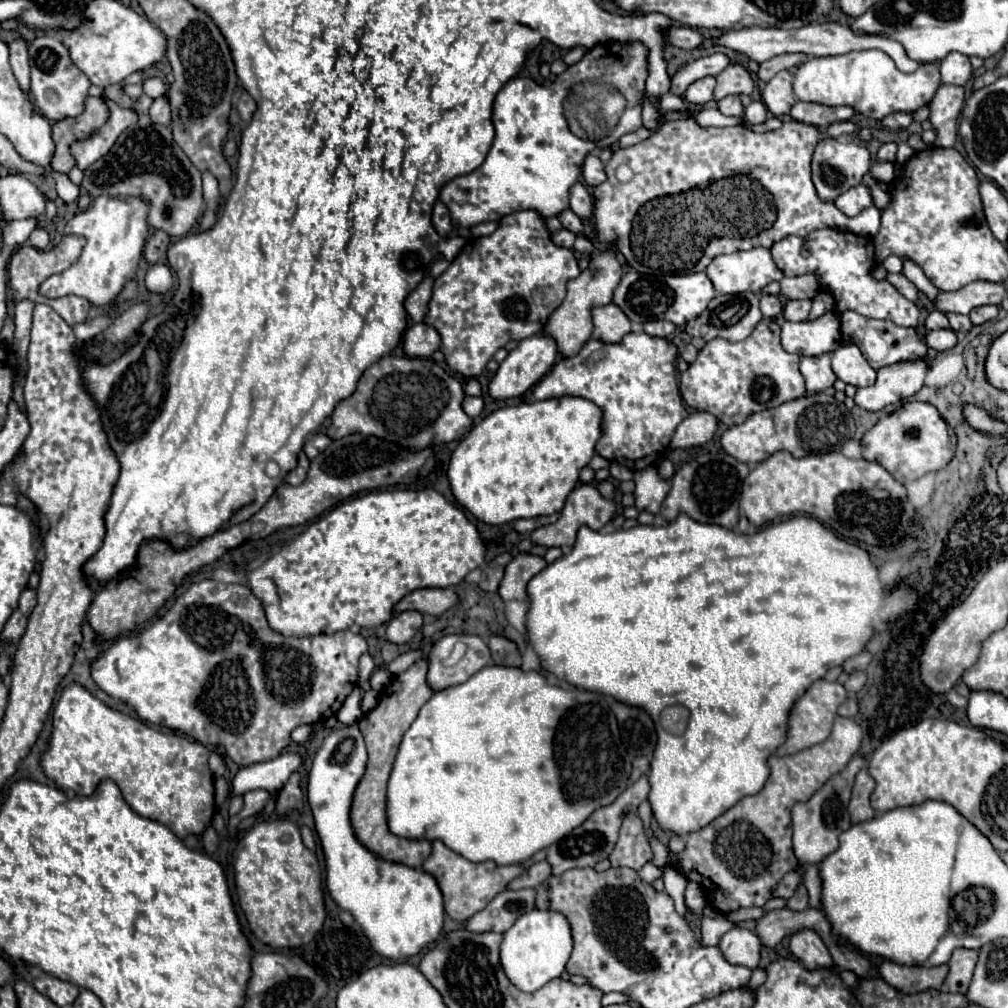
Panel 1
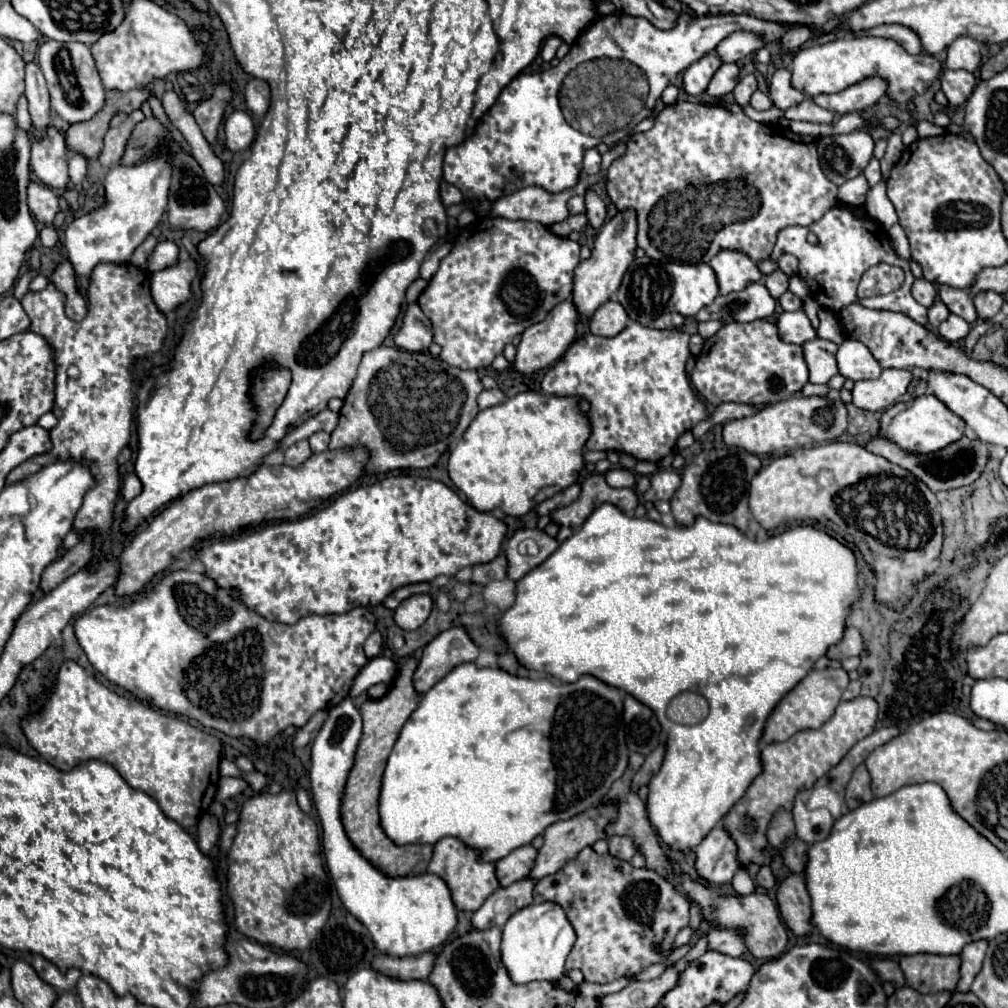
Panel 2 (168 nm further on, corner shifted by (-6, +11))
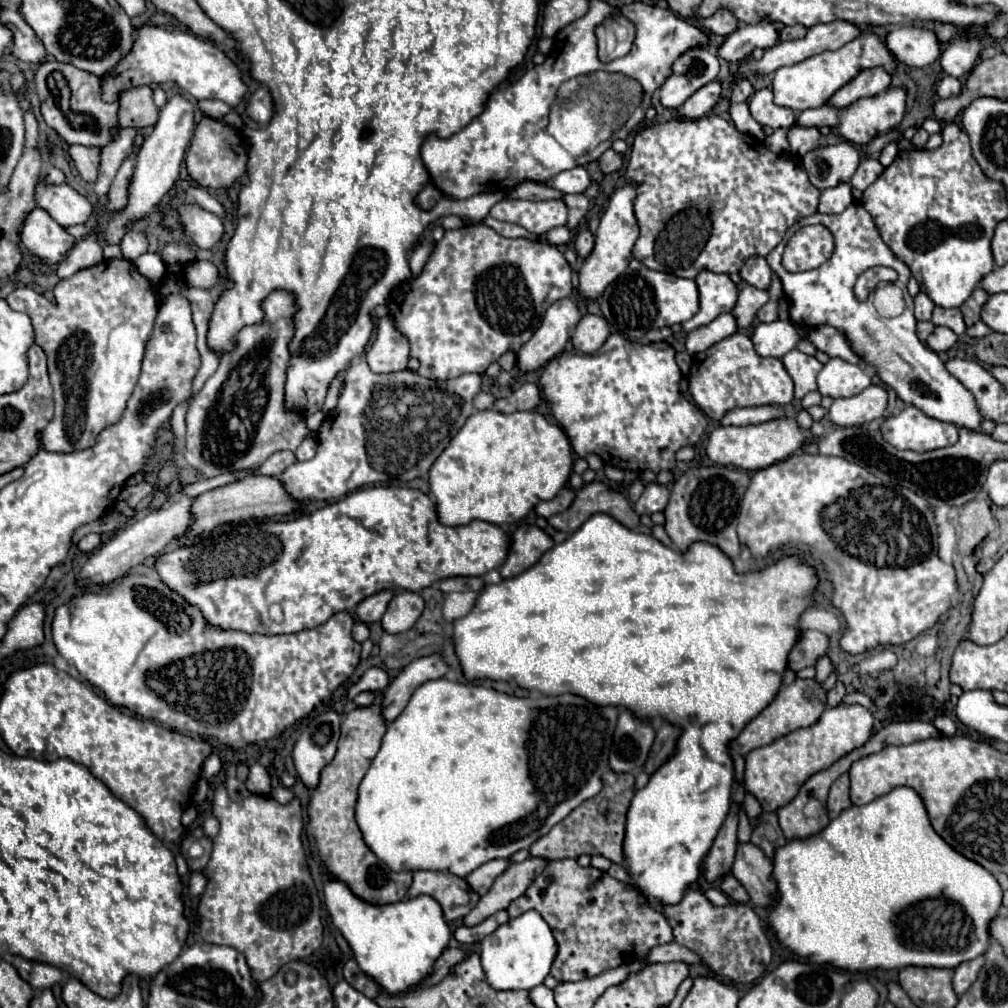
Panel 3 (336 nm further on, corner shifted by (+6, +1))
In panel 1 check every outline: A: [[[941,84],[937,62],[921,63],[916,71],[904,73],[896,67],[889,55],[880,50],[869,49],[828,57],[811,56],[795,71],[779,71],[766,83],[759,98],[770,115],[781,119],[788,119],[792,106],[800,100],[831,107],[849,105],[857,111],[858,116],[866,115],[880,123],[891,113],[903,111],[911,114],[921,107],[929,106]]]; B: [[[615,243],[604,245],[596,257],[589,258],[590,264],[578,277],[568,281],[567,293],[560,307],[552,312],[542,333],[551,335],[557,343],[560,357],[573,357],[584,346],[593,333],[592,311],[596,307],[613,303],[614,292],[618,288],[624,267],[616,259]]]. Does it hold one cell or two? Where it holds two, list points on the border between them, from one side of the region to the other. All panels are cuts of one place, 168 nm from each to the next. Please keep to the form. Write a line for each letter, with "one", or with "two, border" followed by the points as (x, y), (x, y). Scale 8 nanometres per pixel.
A: two, border (793, 71), (791, 87), (797, 99)
B: one

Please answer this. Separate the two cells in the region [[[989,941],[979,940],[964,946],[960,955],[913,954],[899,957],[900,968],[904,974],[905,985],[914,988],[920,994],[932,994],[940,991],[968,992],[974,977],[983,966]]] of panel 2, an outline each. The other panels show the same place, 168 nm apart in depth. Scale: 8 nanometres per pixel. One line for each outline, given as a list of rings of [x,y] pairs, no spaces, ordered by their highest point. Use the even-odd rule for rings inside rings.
[[[979,940],[970,942],[964,946],[960,956],[961,965],[959,969],[960,979],[957,982],[955,991],[968,992],[973,984],[974,977],[979,974],[983,966],[987,948],[989,948],[989,941]]]
[[[913,954],[899,957],[905,985],[920,994],[955,991],[960,979],[959,955]]]

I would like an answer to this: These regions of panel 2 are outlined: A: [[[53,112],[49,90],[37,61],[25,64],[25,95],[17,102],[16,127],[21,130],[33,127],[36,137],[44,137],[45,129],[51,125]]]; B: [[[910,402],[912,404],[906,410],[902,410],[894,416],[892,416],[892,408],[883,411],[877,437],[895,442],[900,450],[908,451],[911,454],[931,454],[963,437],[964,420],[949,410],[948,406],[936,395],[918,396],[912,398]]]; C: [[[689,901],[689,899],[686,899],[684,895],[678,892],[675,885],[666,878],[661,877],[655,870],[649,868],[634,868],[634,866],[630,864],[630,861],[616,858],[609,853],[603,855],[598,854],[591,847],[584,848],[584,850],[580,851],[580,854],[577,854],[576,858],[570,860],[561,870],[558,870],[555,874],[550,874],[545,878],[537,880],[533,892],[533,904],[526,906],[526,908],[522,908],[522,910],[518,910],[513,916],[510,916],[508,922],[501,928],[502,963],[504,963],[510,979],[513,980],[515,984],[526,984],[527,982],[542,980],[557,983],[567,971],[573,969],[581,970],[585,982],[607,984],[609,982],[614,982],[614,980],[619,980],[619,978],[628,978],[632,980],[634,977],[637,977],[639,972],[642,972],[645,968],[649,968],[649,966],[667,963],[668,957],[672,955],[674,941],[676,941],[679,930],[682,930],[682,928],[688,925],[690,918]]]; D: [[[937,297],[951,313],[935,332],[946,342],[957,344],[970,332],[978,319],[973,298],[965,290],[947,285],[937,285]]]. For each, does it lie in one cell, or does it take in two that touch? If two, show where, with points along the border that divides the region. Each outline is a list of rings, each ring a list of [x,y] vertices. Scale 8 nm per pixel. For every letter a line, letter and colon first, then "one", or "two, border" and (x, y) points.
A: two, border (25, 95), (28, 111), (32, 126)
B: one
C: two, border (533, 903), (555, 901), (563, 909), (573, 928), (576, 938), (564, 963), (566, 971)
D: two, border (951, 313), (963, 317), (972, 325)

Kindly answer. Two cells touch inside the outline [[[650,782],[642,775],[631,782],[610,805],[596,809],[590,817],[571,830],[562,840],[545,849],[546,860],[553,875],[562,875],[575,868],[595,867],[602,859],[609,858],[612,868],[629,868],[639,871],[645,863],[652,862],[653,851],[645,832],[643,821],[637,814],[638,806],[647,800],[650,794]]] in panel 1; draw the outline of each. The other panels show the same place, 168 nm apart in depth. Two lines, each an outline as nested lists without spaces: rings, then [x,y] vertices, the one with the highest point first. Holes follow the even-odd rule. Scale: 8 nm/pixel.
[[[642,775],[636,782],[631,782],[626,790],[622,791],[610,805],[596,809],[582,825],[571,830],[571,833],[567,834],[562,840],[547,847],[545,849],[545,861],[550,864],[552,874],[562,875],[565,871],[575,868],[594,868],[602,859],[609,858],[619,838],[622,820],[627,813],[637,812],[638,806],[647,800],[650,789],[647,775]]]
[[[637,812],[627,813],[622,820],[619,838],[610,853],[612,868],[629,868],[639,871],[645,863],[652,862],[653,851]]]

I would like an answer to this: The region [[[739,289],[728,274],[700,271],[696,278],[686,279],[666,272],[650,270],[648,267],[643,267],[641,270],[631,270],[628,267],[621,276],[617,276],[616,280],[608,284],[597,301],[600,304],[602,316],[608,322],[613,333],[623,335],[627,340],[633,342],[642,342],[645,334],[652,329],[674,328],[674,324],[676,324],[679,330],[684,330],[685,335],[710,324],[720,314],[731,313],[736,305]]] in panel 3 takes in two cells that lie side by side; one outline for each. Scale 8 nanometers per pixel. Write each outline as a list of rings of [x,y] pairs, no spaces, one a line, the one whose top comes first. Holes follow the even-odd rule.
[[[628,267],[621,276],[617,276],[616,280],[608,284],[597,301],[600,304],[602,316],[608,322],[612,332],[623,335],[627,340],[633,342],[642,342],[645,334],[652,329],[674,328],[674,324],[676,324],[676,327],[680,327],[683,322],[690,320],[699,309],[699,294],[695,280],[679,278],[666,272],[650,270],[648,267],[643,267],[641,270],[631,270]]]
[[[700,271],[693,280],[698,288],[699,309],[690,320],[679,327],[679,330],[684,330],[684,335],[710,324],[720,314],[731,313],[740,289],[728,274]]]

